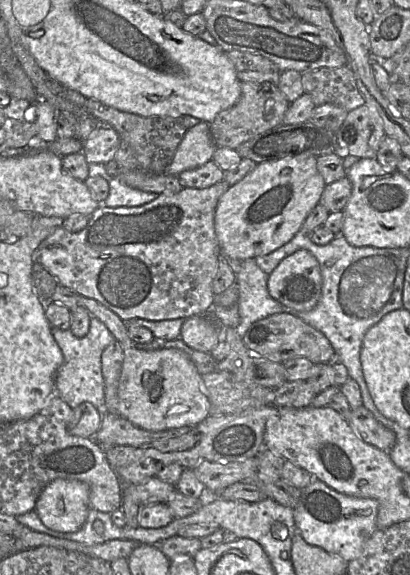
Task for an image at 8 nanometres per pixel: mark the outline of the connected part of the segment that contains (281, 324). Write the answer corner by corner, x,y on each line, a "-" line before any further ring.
288,312
273,314
253,323
242,339
252,352
273,362
284,363
305,357
314,364
329,363
335,355
334,348
322,332

